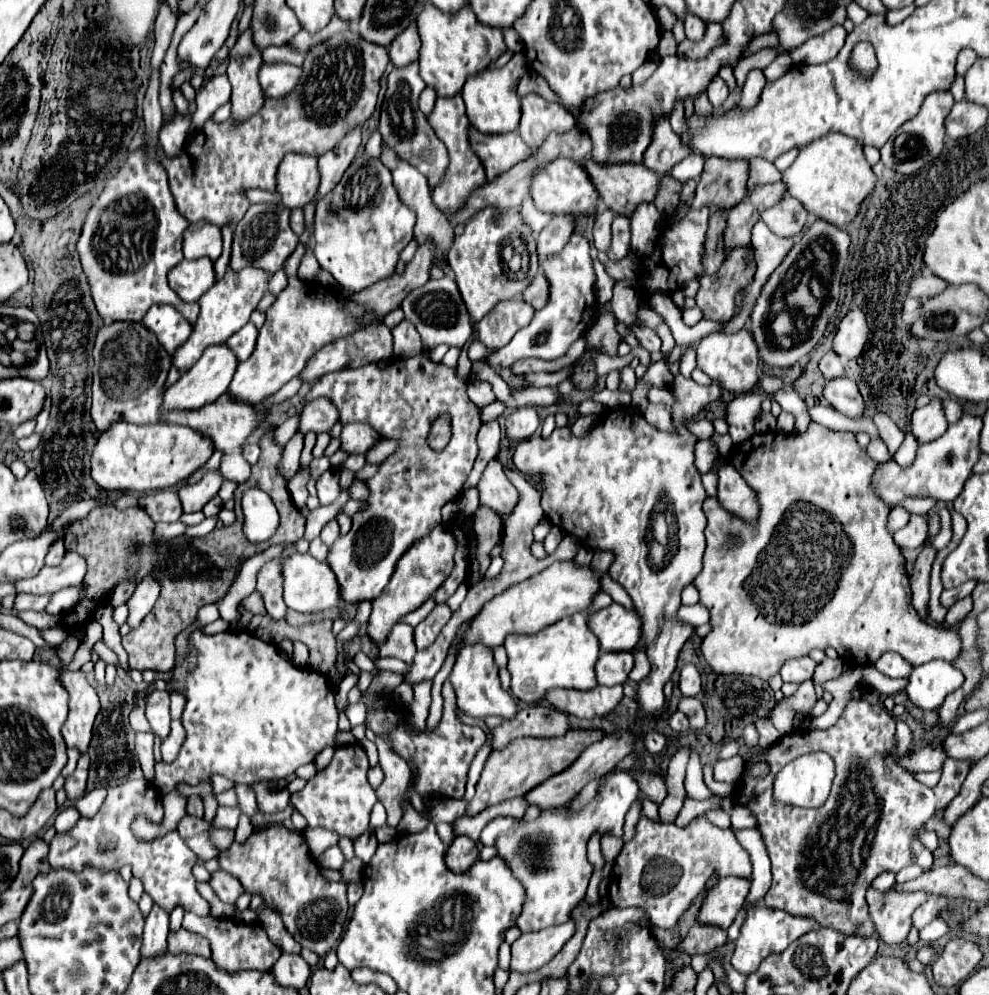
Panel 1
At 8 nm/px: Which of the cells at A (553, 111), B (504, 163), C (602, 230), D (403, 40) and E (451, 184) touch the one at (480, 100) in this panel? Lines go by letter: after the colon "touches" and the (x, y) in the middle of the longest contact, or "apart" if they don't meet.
A: touches (520, 113)
B: touches (491, 133)
C: apart
D: apart
E: touches (465, 108)

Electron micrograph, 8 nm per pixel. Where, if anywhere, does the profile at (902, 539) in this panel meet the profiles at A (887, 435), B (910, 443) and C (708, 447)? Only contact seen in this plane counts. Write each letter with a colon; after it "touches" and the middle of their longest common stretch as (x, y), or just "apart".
A: apart
B: apart
C: apart

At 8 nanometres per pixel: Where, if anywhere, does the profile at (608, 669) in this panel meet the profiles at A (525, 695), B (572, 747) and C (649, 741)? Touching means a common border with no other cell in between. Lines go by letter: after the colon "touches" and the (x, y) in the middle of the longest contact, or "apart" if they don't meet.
A: touches (594, 669)
B: apart
C: apart

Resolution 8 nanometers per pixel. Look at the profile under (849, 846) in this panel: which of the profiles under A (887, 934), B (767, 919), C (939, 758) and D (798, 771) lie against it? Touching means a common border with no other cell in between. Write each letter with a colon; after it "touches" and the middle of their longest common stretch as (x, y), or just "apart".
A: touches (868, 911)
B: touches (790, 913)
C: touches (904, 767)
D: touches (792, 761)

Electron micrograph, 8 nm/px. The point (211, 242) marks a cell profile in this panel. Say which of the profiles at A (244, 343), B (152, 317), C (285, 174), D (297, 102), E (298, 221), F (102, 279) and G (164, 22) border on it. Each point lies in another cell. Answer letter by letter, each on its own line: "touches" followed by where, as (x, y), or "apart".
A: apart
B: apart
C: apart
D: touches (206, 221)
E: apart
F: touches (181, 240)
G: apart

